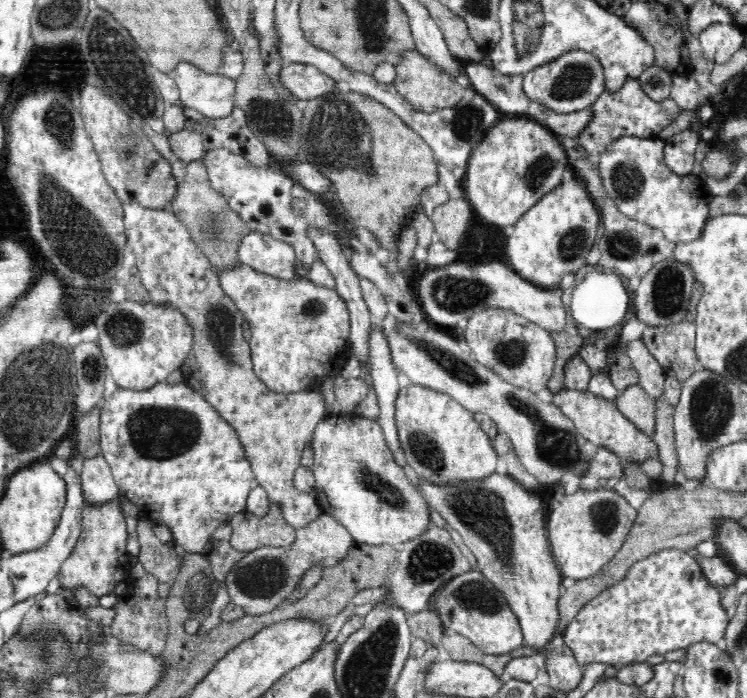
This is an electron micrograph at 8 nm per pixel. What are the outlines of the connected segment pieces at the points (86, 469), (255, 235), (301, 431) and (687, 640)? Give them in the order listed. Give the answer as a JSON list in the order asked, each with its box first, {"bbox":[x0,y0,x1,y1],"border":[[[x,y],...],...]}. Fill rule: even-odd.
[{"bbox":[80,452,119,505],"border":[[[101,452],[82,460],[80,477],[85,505],[97,505],[118,497],[119,486],[116,485],[112,469]]]},{"bbox":[238,231,298,282],"border":[[[250,231],[242,238],[242,244],[238,246],[238,259],[241,265],[251,266],[253,270],[262,274],[268,274],[288,282],[298,280],[294,247],[272,237],[272,235],[264,235],[260,231]]]},{"bbox":[127,207,326,530],"border":[[[147,207],[142,219],[127,230],[128,245],[136,256],[142,284],[157,304],[168,304],[187,318],[192,326],[192,350],[188,352],[181,367],[183,382],[190,386],[200,397],[204,397],[218,414],[235,430],[242,443],[245,457],[249,460],[253,472],[254,484],[266,489],[270,503],[280,503],[280,512],[284,519],[296,530],[308,528],[310,522],[316,522],[323,514],[321,500],[315,489],[301,492],[293,484],[295,470],[300,467],[302,451],[308,445],[315,426],[325,417],[326,402],[320,389],[302,390],[294,394],[278,394],[264,385],[256,377],[252,368],[249,342],[244,339],[244,316],[238,311],[220,287],[218,274],[208,257],[192,241],[191,234],[180,218],[172,210]]]},{"bbox":[563,549,730,665],"border":[[[664,549],[634,563],[623,579],[592,597],[568,623],[563,641],[581,665],[592,662],[627,665],[642,663],[654,654],[687,649],[695,642],[708,641],[716,645],[724,640],[728,622],[730,616],[720,603],[718,589],[702,573],[696,559],[684,549]]]}]

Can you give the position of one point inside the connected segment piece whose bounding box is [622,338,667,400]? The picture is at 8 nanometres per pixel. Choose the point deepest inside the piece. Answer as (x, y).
(651, 375)

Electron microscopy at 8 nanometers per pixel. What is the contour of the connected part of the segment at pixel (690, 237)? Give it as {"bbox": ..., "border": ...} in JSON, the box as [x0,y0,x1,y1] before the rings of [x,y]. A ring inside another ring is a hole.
{"bbox":[598,135,711,244],"border":[[[624,135],[606,145],[604,152],[598,156],[598,169],[602,175],[602,183],[606,193],[614,199],[616,207],[628,215],[628,218],[640,221],[661,230],[671,242],[686,244],[694,242],[700,236],[709,216],[708,201],[711,192],[702,179],[692,173],[679,175],[672,172],[664,160],[664,139],[636,138],[634,135]]]}

